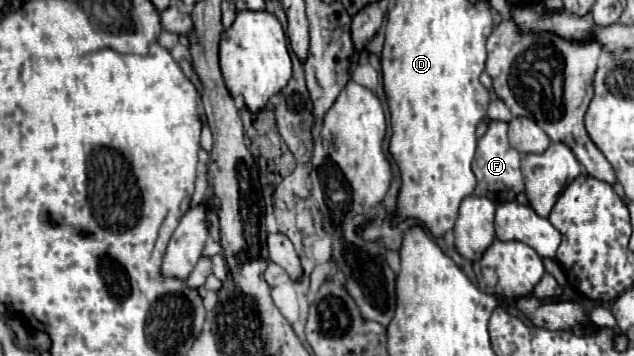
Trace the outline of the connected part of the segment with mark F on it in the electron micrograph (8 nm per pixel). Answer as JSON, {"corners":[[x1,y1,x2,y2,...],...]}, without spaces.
{"corners":[[487,121,487,133,477,143,477,153,473,161,473,173,477,177,475,195,487,197,495,203,503,203,507,199,515,199,523,191,523,177,519,171,521,155,507,141,507,123,503,121]]}

